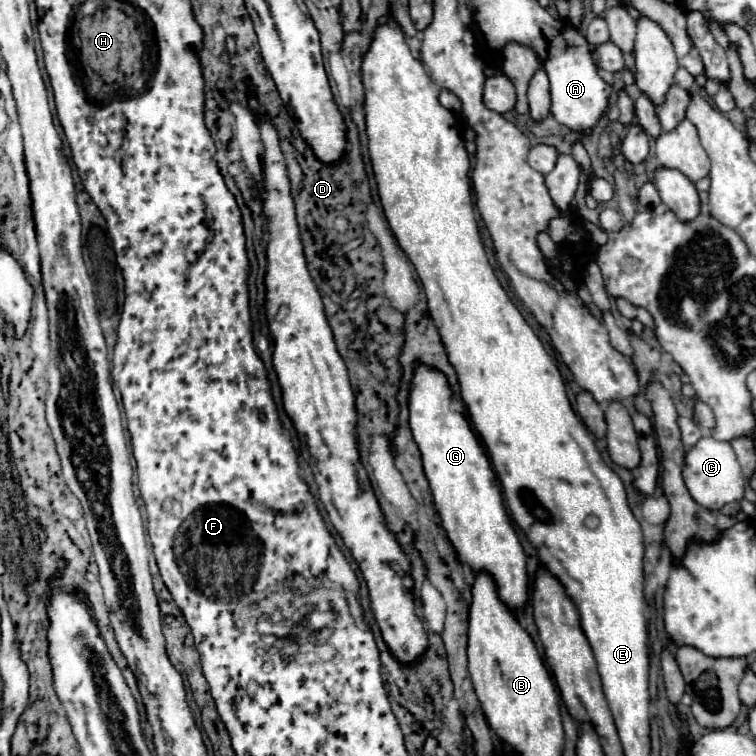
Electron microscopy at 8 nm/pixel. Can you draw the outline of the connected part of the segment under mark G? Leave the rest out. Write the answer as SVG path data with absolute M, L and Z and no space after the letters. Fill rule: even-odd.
M420 364L416 366L412 386L410 428L420 448L424 472L446 536L462 564L470 566L474 574L486 572L492 576L498 598L516 614L528 602L526 556L504 510L496 474L466 418L450 410L452 392L446 376L436 368Z

